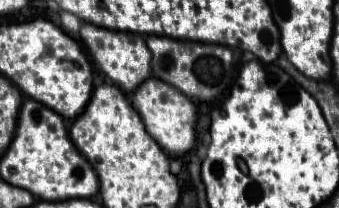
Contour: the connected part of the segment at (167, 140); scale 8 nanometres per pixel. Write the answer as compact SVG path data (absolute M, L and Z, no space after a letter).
M148 78L132 96L132 104L142 116L148 134L170 154L186 154L196 144L196 106L184 94L162 80Z

